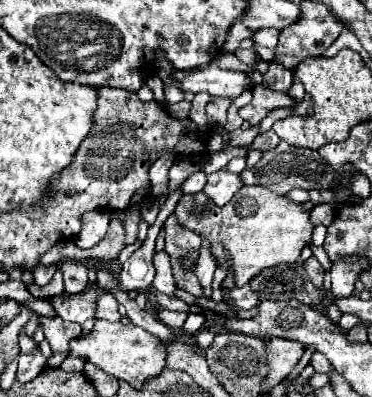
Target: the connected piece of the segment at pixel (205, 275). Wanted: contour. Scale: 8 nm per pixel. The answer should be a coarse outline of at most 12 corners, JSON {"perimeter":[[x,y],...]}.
{"perimeter":[[203,239],[195,275],[210,299],[217,260],[210,242]]}

